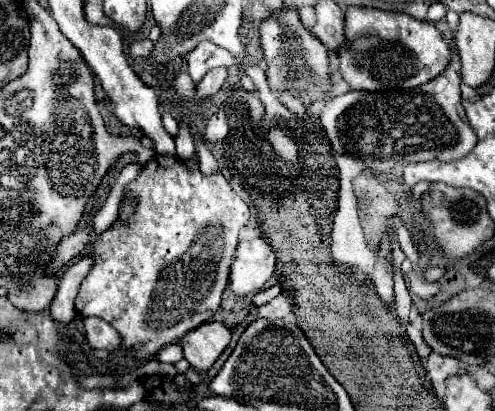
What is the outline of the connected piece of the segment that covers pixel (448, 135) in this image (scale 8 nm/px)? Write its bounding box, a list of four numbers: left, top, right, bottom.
[320,68,478,174]

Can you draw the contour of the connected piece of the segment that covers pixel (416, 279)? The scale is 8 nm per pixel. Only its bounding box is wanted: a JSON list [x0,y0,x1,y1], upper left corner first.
[408,272,438,298]

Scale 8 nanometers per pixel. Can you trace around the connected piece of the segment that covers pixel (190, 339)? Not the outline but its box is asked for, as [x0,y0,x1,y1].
[182,322,230,372]

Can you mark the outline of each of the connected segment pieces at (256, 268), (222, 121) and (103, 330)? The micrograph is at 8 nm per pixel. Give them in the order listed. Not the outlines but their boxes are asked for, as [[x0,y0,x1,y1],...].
[[230,238,276,296],[204,112,230,146],[84,318,122,352]]

